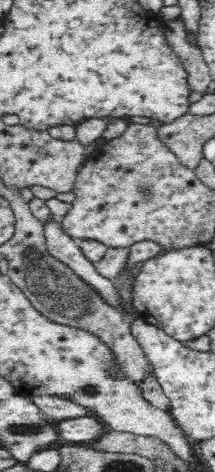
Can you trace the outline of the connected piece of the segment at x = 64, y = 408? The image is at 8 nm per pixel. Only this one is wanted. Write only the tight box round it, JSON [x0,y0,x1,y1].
[32,395,91,421]

